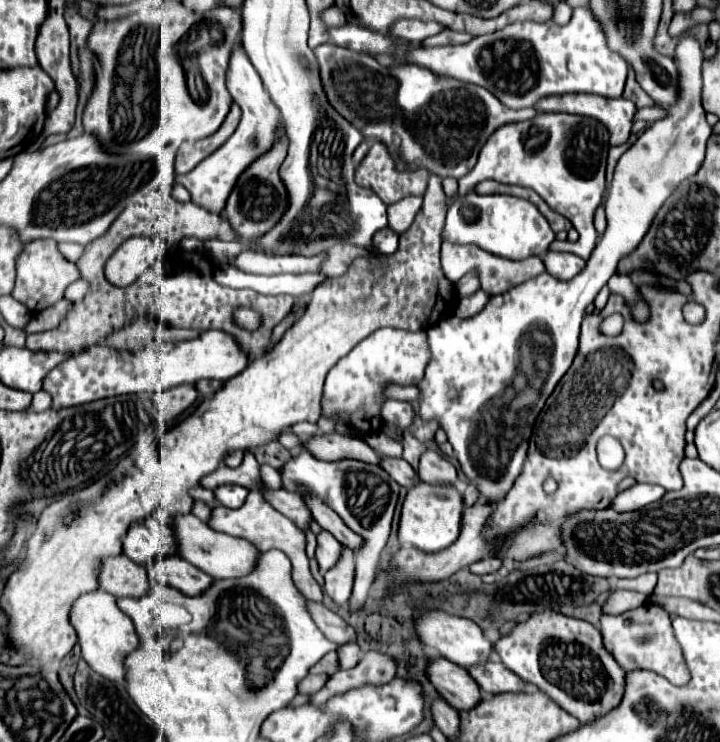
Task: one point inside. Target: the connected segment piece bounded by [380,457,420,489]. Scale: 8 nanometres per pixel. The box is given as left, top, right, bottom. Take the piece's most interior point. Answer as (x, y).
(402, 472)

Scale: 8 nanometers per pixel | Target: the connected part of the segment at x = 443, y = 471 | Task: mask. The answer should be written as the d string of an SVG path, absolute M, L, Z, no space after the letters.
M426 451L426 455L422 455L418 475L428 485L450 485L452 487L456 483L456 469L448 463L448 459L438 455L436 451Z

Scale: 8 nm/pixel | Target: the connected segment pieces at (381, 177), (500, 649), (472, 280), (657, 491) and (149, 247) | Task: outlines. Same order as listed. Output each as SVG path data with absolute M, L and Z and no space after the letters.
M374 141L366 159L356 167L356 183L360 187L370 187L386 203L398 203L404 197L422 197L428 185L428 173L420 167L414 171L398 171L396 161L382 145Z
M542 611L532 615L528 621L518 623L512 633L498 639L494 643L494 651L512 673L534 683L580 723L604 717L622 701L626 671L606 651L600 631L582 619Z
M469 273L465 275L456 283L457 294L459 297L466 297L472 295L474 291L480 289L480 282L476 273Z
M636 483L634 487L628 487L626 491L622 491L614 501L612 507L620 513L624 511L636 511L642 509L644 505L658 501L666 491L658 485L648 485L648 483Z
M132 237L122 243L110 257L110 283L126 287L150 267L154 259L154 241L146 237Z

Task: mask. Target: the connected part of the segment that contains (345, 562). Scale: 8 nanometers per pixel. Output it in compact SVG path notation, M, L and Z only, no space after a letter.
M346 549L342 553L342 559L324 575L326 579L326 594L330 595L338 605L346 603L352 593L354 583L354 551Z

